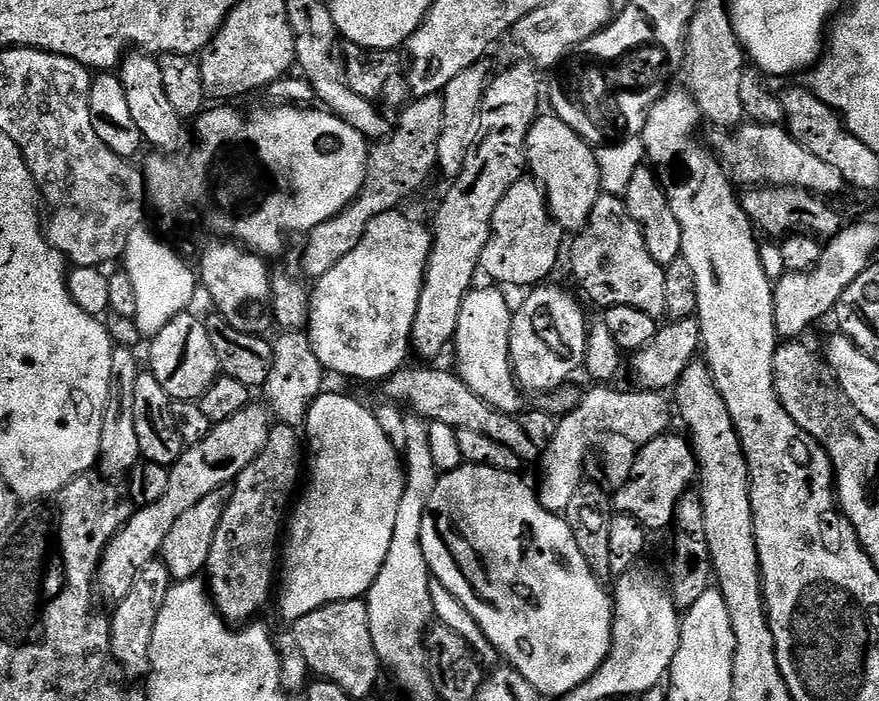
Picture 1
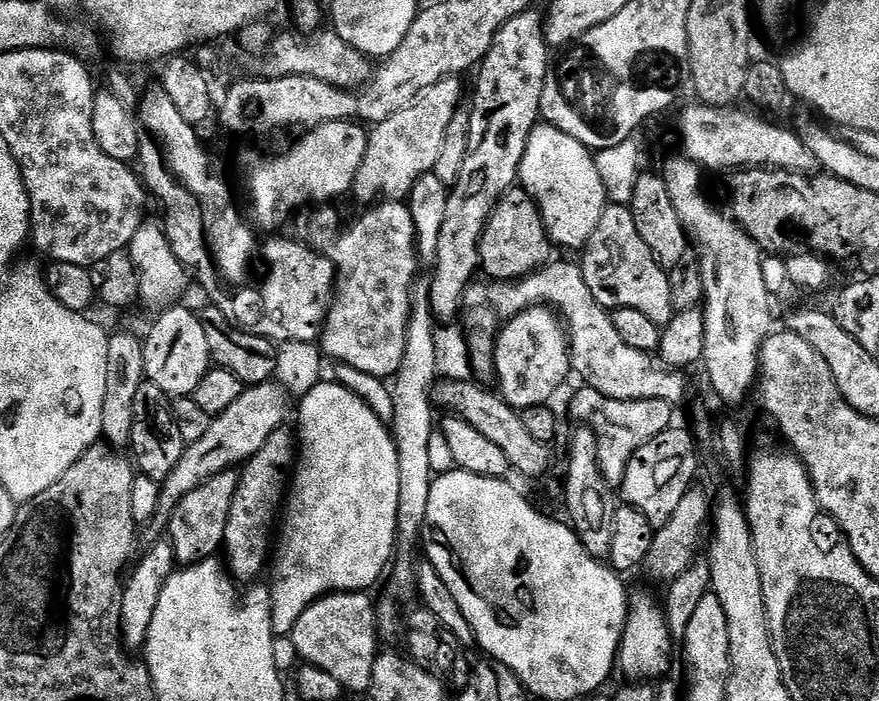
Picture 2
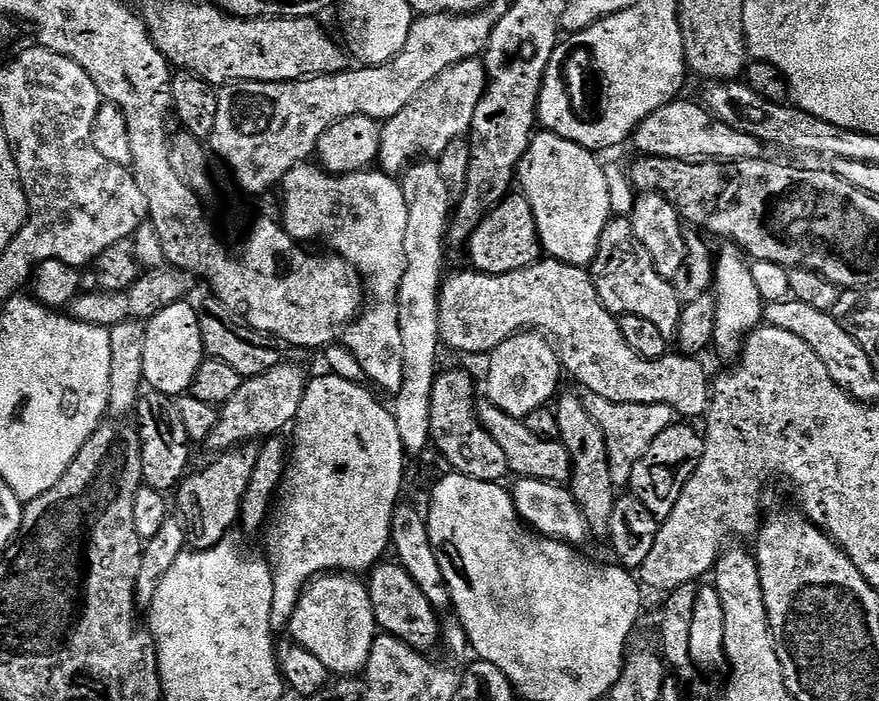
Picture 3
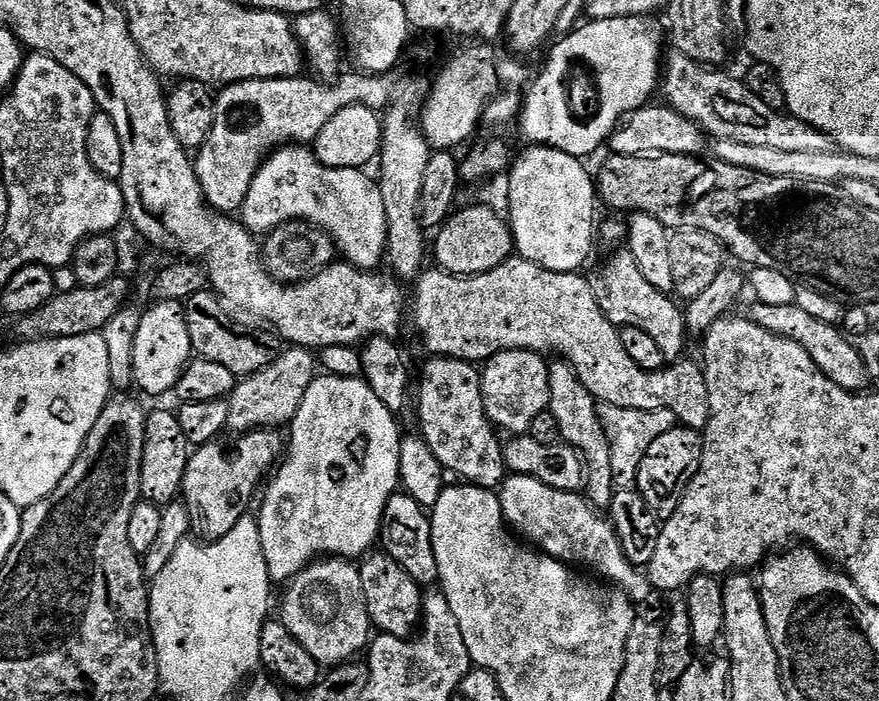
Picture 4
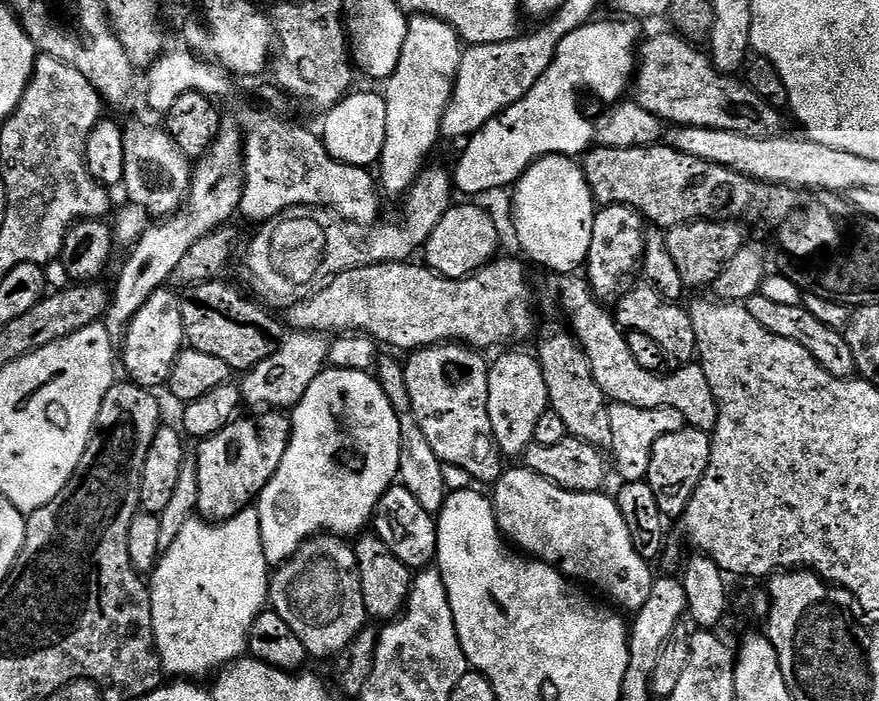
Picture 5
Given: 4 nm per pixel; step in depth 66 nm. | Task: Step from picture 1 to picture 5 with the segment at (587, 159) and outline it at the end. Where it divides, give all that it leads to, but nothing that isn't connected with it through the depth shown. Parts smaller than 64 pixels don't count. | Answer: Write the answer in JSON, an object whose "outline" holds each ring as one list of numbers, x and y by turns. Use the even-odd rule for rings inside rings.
{"outline":[[541,156,535,163,530,165,517,180,513,192,512,220,516,223,516,240,520,248,525,252,523,255,529,261,541,264,552,274,572,274,576,268,585,263,590,250,590,234,594,226,594,218,598,211,592,191,589,190,583,167,571,157,567,156]]}

